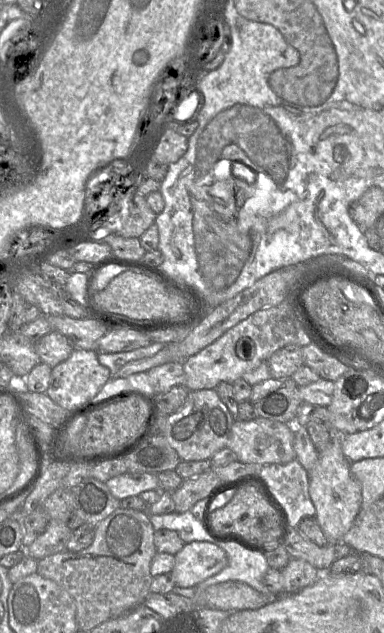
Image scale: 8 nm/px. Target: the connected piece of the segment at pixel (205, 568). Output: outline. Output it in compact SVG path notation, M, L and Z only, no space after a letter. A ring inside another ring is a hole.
M193 541L185 543L175 554L171 571L178 587L195 587L228 565L226 552L215 543Z

